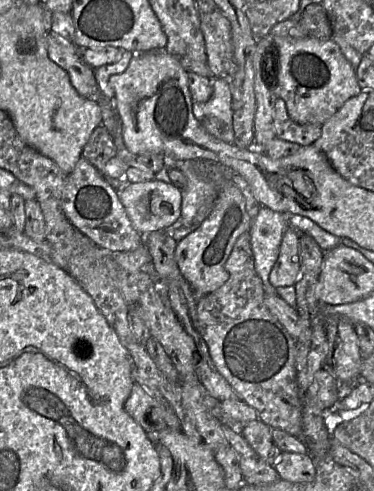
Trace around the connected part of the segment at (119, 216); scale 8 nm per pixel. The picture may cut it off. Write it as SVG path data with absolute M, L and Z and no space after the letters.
M80 157L69 174L61 197L68 220L100 248L114 252L131 252L142 245L141 235L133 228L119 200L118 191L84 157Z

